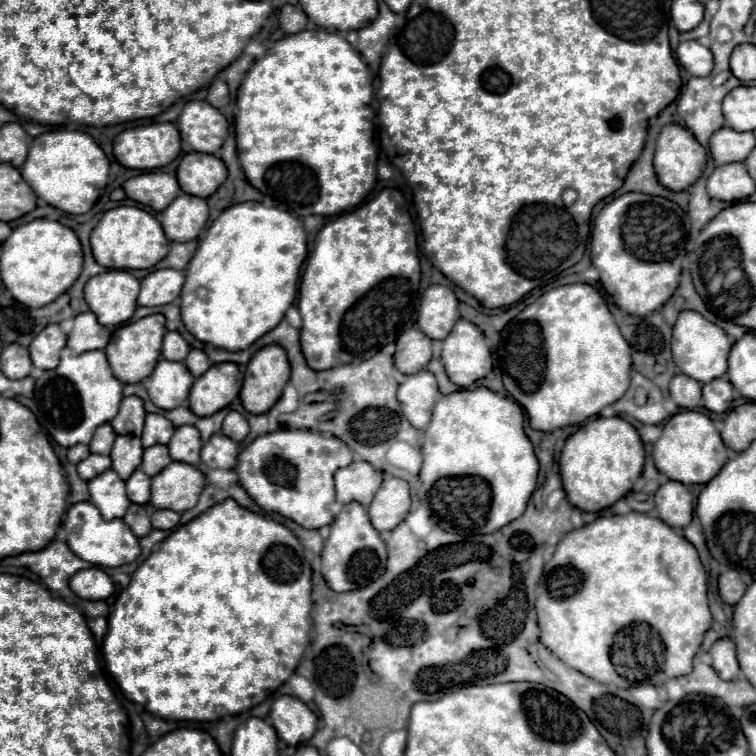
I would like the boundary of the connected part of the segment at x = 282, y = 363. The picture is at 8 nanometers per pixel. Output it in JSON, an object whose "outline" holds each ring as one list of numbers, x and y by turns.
{"outline":[[276,344,260,348,248,362,244,384,240,390,244,408,252,414,268,412,280,398,288,378,290,364,286,352]]}

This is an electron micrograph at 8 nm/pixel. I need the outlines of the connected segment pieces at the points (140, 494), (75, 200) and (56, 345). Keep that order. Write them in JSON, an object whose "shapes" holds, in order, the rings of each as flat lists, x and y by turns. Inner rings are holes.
{"shapes":[[[136,470,126,480,126,494,128,494,130,502,148,504,150,502,150,486,152,486,152,478,146,476,142,470]],[[52,130,32,140,28,158,20,168,24,180,38,198,68,214,84,214,102,196,108,182,110,162,90,134,80,130]],[[48,324,30,344,32,364,40,370,52,370,58,366,60,350,66,346,66,334,62,334,58,324]]]}

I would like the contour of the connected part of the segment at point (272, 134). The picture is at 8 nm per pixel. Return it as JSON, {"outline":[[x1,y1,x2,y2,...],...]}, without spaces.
{"outline":[[304,30,292,36,284,36,278,40,264,58,256,60,248,74,244,76,240,88,238,88,238,114,236,114,236,146,238,146,238,158,242,164,242,170,248,178,248,182,260,190,264,196,272,198,274,204,294,216,334,216,344,210,350,210,364,202,364,198,372,192,376,182,376,144,374,144,374,110,372,110,372,80,366,62,360,58,360,54,346,42,346,38,338,32,326,32,326,30]]}

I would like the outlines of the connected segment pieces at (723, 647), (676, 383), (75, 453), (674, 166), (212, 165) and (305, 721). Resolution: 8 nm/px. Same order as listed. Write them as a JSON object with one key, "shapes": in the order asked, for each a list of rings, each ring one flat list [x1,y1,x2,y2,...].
{"shapes":[[[720,638,710,648,712,668,722,680,736,680,740,674,740,666,736,660,736,646,730,638]],[[678,374,670,382,670,396,680,408,696,408,702,402,702,384,690,376]],[[76,444,76,446,68,448,68,460,74,464,78,464,80,460,84,460,88,456,90,456,90,448,86,444]],[[668,124,662,128,654,152,654,170,658,176,658,182,672,190,672,192,684,192,688,190,702,174,706,166,706,150,698,144,698,140,682,126,678,124]],[[200,152,184,154,176,170,180,188,186,194,200,196,200,198,212,196,220,188,220,184,226,180,226,176,228,172,220,158,200,154]],[[280,696,270,710,270,716,278,738,288,746,306,744,316,732,316,714,294,696]]]}

